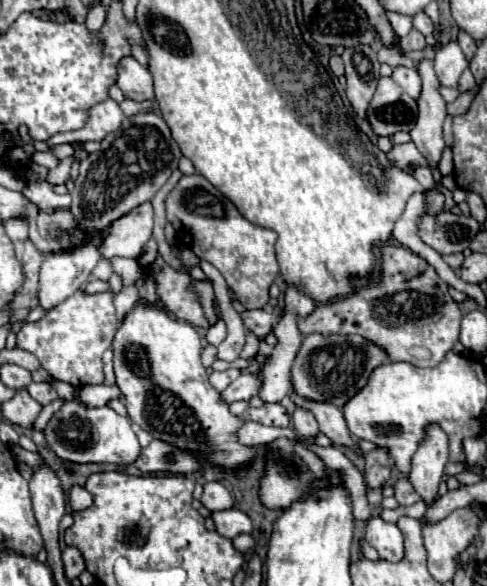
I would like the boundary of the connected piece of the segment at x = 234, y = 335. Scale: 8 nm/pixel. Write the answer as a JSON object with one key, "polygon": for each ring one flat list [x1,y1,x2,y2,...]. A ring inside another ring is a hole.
{"polygon":[[204,260,200,262,200,268,204,270,204,274,212,280,214,284,214,294,216,294,216,300,218,300,218,306,220,306,220,312,222,312,222,320,226,322,228,326,228,336,224,338,224,342,218,346,218,358,220,360,236,360,244,348,244,324,242,324,242,318,238,316,238,312,232,308,230,304,230,296,228,296,228,286,226,286,226,280,222,278,222,274,212,266,212,264,206,264]]}

